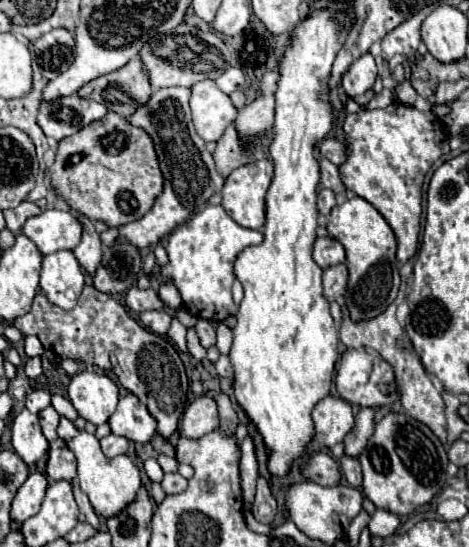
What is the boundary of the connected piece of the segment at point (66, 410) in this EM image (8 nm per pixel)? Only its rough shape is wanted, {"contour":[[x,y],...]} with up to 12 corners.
{"contour":[[59,394],[53,396],[51,406],[67,420],[77,420],[73,404]]}

